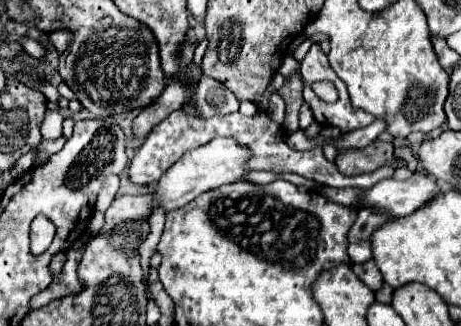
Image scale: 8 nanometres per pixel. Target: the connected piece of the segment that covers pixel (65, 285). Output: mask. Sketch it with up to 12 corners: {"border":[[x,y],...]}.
{"border":[[68,250],[62,272],[32,298],[32,310],[80,290],[80,250]]}

